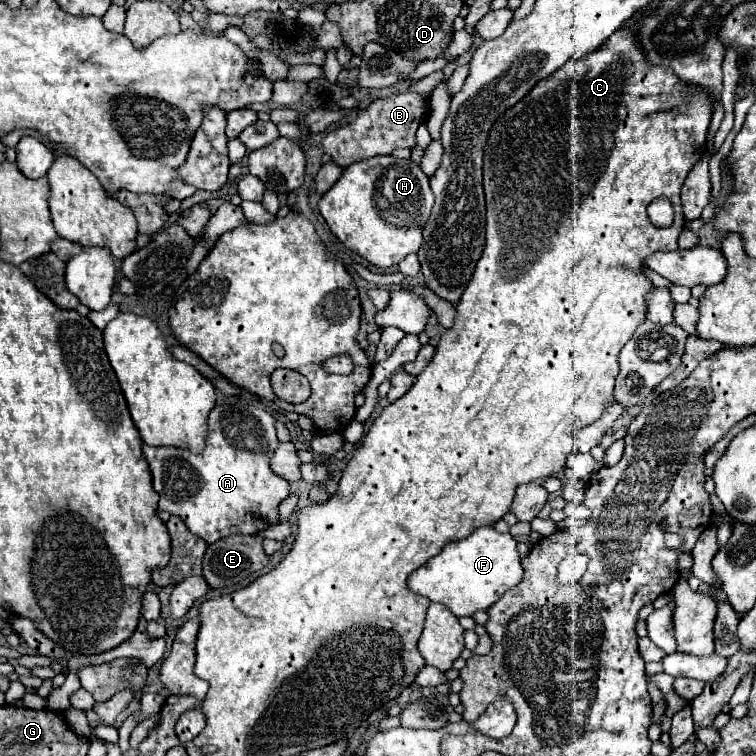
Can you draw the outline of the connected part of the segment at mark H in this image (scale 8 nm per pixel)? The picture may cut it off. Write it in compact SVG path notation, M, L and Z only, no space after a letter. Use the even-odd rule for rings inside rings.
M375 156L349 164L319 200L319 212L331 232L375 266L389 268L421 246L421 230L433 210L429 178L411 158Z

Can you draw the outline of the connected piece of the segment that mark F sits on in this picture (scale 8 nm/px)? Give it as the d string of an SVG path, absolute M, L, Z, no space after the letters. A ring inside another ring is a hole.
M481 526L471 536L447 544L441 554L415 570L409 578L409 588L431 602L445 604L457 618L461 618L473 616L477 610L487 610L521 580L523 568L515 538L497 532L493 526Z

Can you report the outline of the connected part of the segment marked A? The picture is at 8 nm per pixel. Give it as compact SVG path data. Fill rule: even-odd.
M251 404L247 406L215 406L215 414L209 414L209 434L201 454L193 454L175 446L147 446L143 444L143 454L147 458L153 488L159 494L159 510L167 510L179 516L187 528L213 544L219 538L231 534L257 534L277 524L277 506L289 498L289 482L275 476L269 468L269 458L273 448L279 444L275 436L275 418ZM255 440L255 448L249 450L247 444Z

